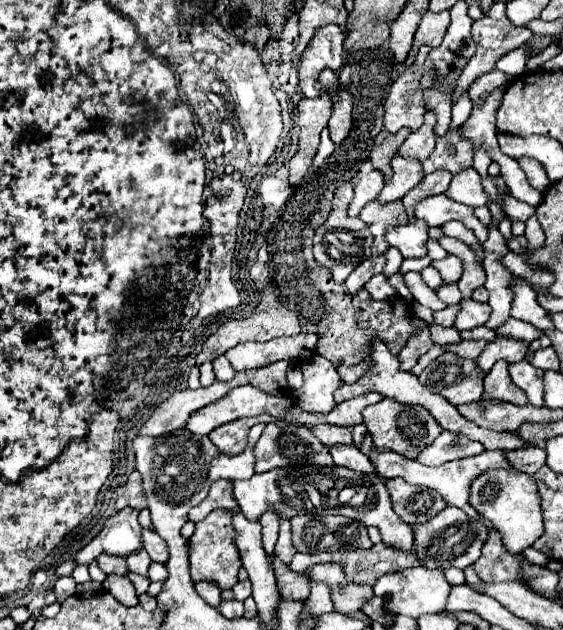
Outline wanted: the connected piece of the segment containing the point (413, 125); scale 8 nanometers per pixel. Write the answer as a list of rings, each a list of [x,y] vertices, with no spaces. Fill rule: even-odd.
[[[421,46],[419,54],[411,68],[399,74],[399,78],[393,82],[389,96],[383,104],[385,116],[383,126],[389,132],[397,132],[401,128],[411,128],[413,132],[421,128],[423,124],[423,90],[419,86],[419,78],[423,72],[423,62],[429,54],[429,46]]]

